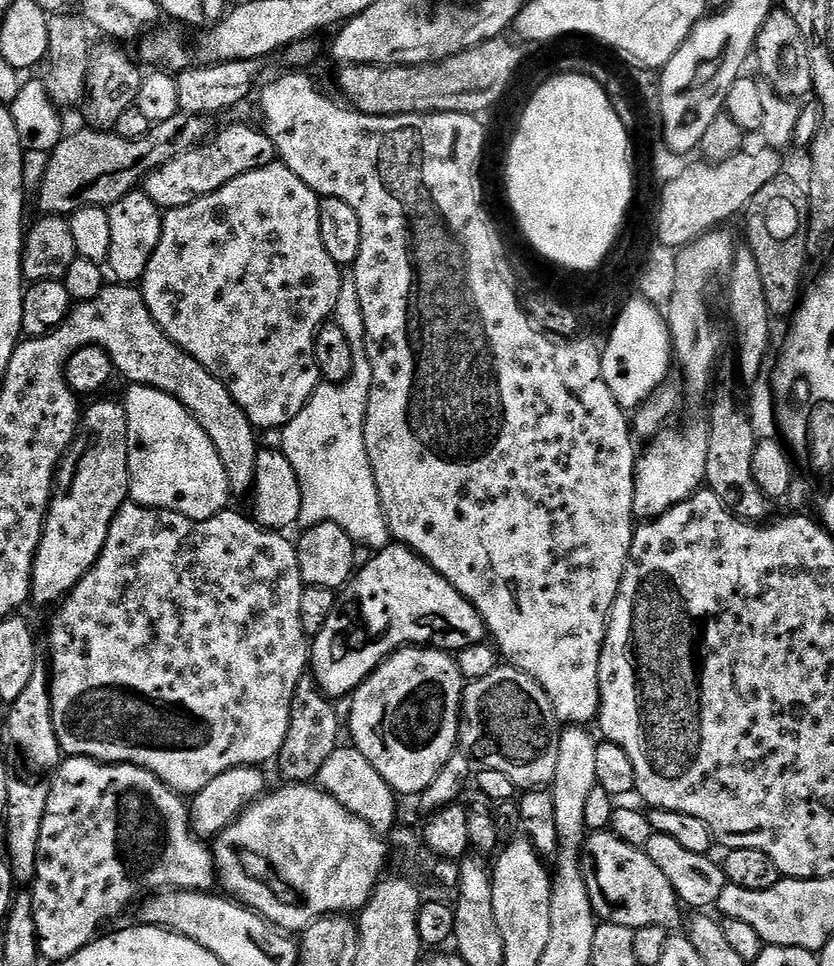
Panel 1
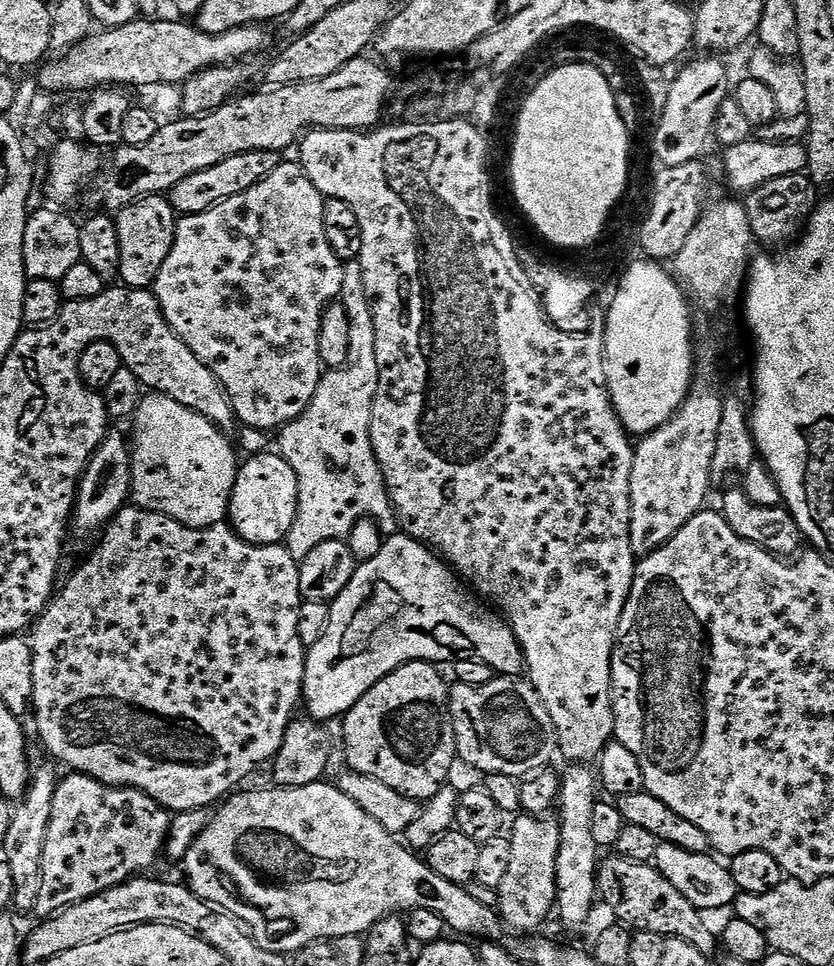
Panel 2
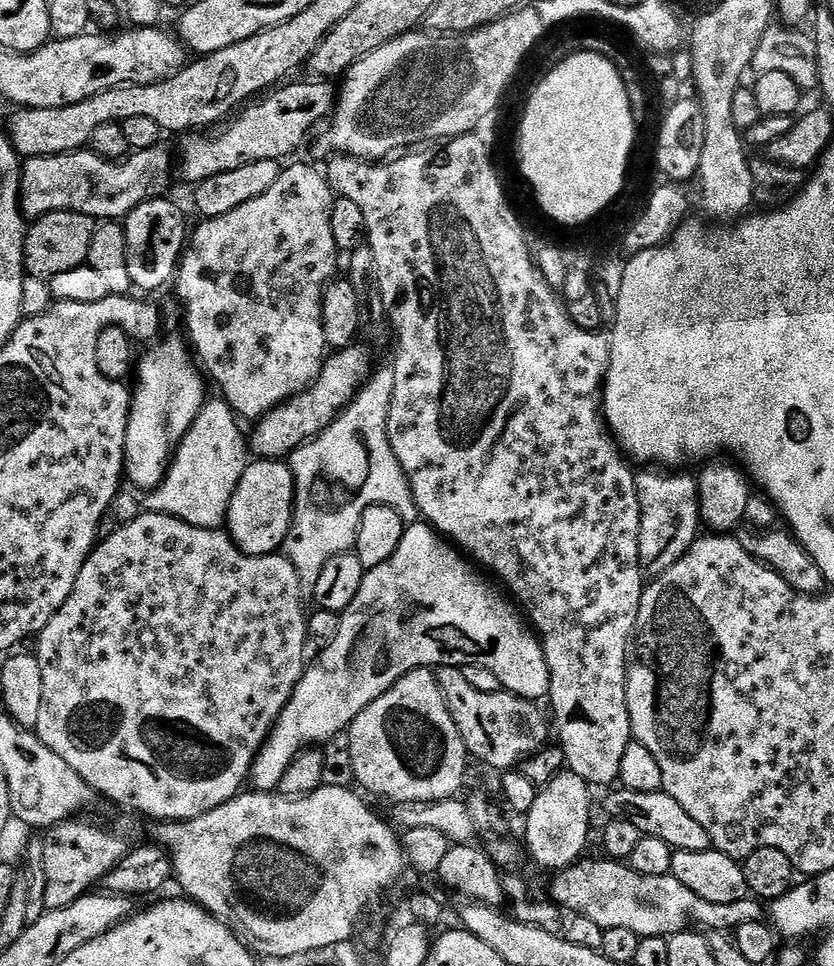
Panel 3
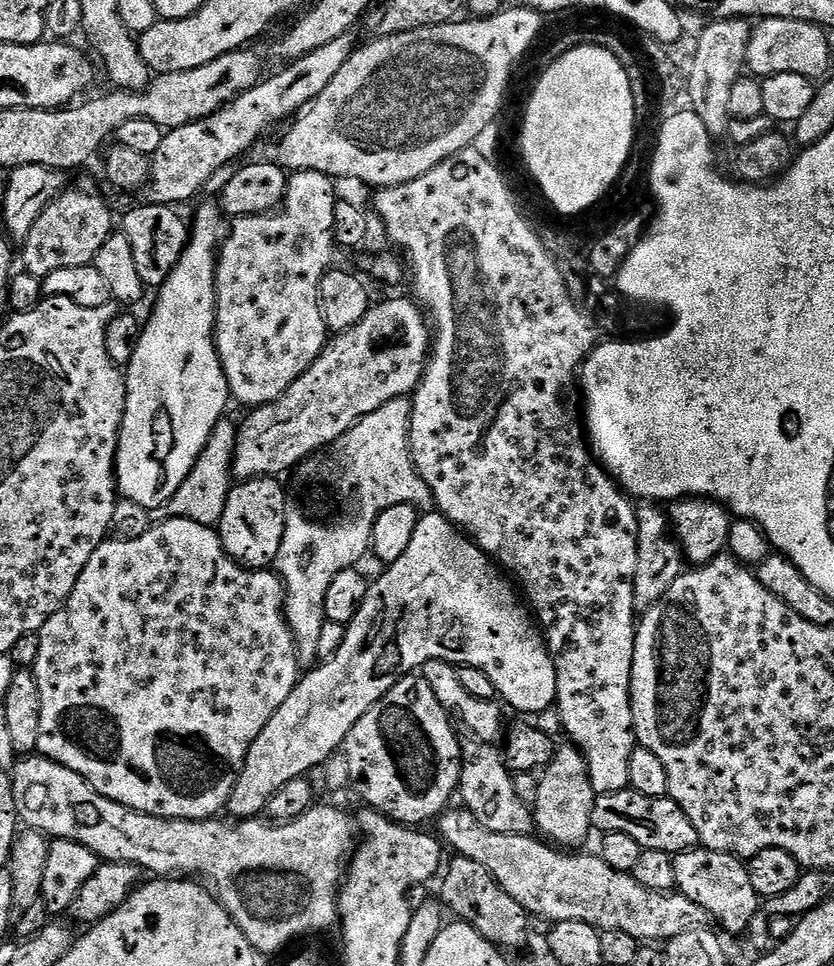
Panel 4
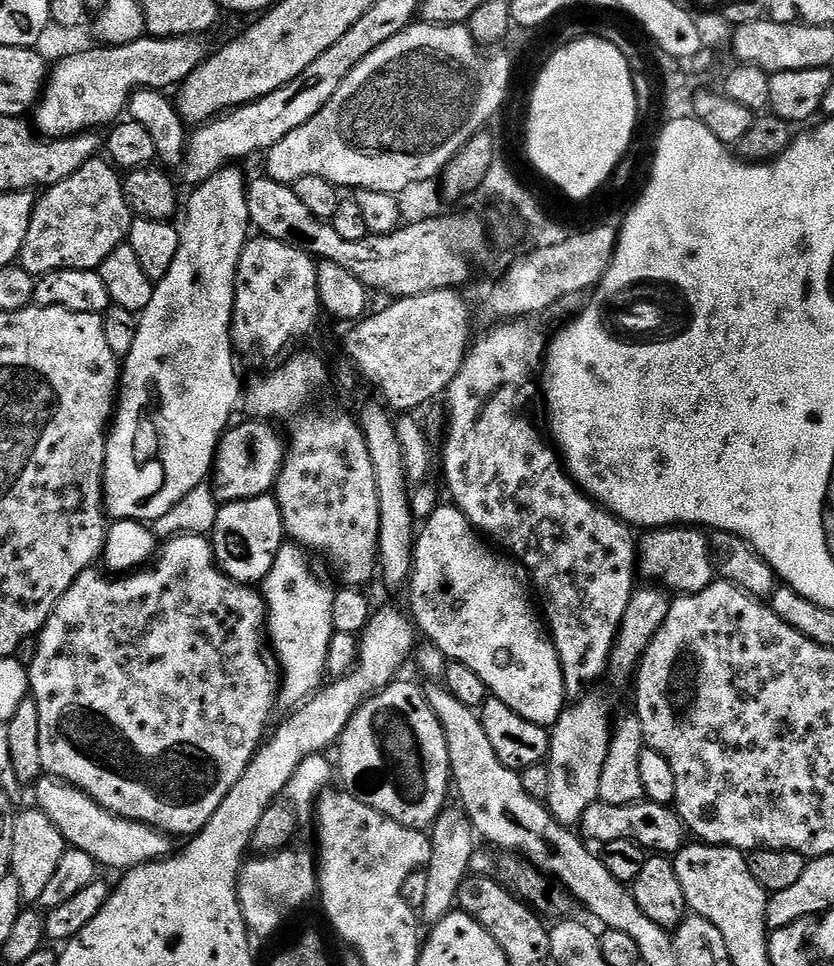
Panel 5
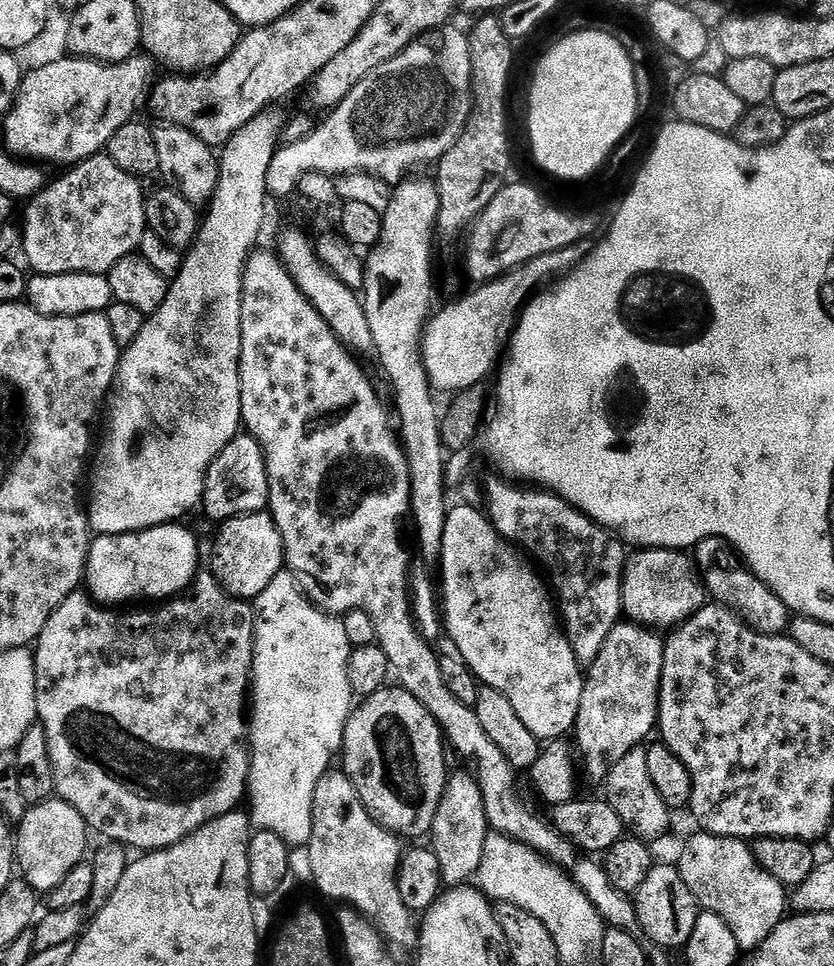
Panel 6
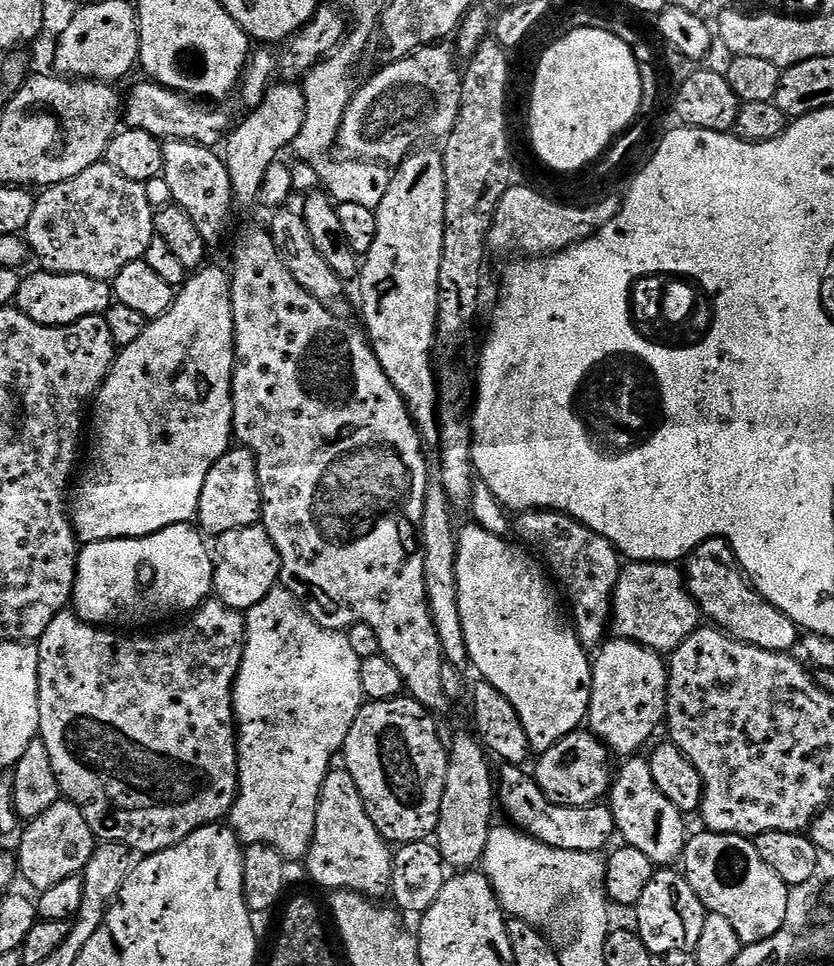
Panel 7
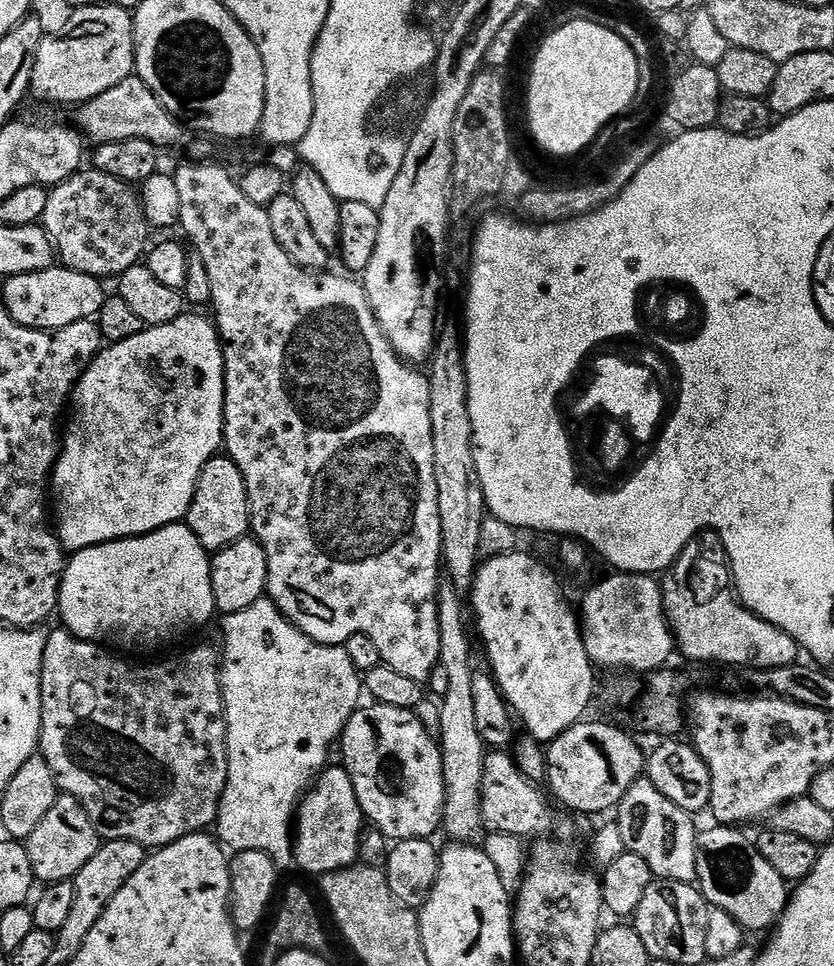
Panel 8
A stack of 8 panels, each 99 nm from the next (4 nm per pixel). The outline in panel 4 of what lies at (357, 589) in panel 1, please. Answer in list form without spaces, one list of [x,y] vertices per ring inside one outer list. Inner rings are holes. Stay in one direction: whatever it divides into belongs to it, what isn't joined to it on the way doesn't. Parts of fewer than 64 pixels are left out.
[[[440,511],[421,515],[406,552],[383,570],[385,572],[377,580],[371,581],[358,614],[346,626],[345,640],[337,652],[297,681],[290,697],[250,746],[226,805],[229,817],[236,820],[257,819],[288,782],[307,777],[316,768],[327,765],[327,760],[343,749],[344,740],[350,730],[354,730],[362,714],[371,710],[403,676],[413,675],[431,660],[477,668],[486,674],[496,687],[499,699],[509,709],[544,712],[556,704],[558,682],[552,656],[537,621],[522,603],[513,581],[497,567],[491,556],[487,556]]]

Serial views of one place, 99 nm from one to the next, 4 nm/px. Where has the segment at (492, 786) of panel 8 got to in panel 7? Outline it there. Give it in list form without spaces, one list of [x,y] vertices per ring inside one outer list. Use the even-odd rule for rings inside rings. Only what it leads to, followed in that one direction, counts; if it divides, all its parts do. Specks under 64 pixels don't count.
[[[504,764],[498,772],[498,804],[504,807],[511,823],[528,836],[546,846],[558,850],[604,852],[617,835],[612,809],[607,803],[597,802],[590,806],[558,806],[546,798],[538,786],[535,775],[518,764]],[[528,771],[528,772],[524,772]]]

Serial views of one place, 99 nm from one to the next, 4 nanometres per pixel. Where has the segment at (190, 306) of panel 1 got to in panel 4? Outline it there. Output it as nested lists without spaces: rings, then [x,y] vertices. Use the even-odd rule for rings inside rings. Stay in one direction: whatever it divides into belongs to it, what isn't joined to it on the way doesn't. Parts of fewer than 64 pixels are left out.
[[[306,170],[288,177],[288,192],[282,207],[275,213],[276,228],[284,235],[284,244],[292,252],[252,252],[253,217],[239,217],[231,225],[220,247],[216,265],[216,349],[226,374],[233,401],[245,409],[261,408],[274,402],[310,370],[330,339],[328,323],[320,305],[320,283],[333,267],[334,212],[338,203],[337,181],[331,176]]]

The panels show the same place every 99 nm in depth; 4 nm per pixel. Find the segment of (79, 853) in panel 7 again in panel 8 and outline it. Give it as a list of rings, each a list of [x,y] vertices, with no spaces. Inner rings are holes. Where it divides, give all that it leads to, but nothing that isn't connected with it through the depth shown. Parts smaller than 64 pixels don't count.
[[[67,794],[57,795],[54,806],[38,822],[34,834],[30,834],[26,841],[32,875],[37,881],[45,885],[57,884],[63,880],[72,880],[94,858],[94,854],[99,850],[102,838],[97,834],[96,828],[90,822],[83,806]]]

